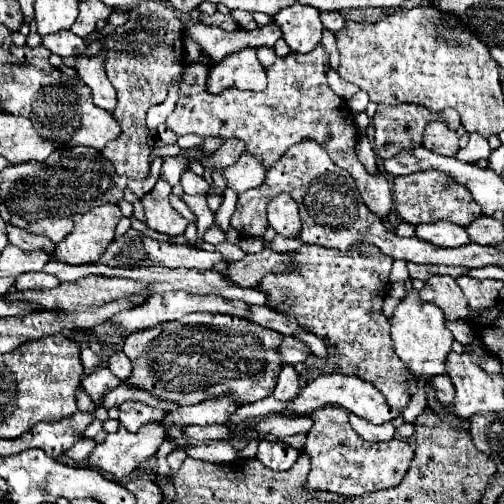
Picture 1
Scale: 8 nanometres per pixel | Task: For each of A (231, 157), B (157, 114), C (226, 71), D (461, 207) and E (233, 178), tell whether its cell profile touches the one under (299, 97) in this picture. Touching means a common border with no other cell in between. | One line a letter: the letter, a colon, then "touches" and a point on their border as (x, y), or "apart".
A: touches (238, 140)
B: touches (175, 102)
C: touches (234, 87)
D: touches (392, 193)
E: touches (256, 159)

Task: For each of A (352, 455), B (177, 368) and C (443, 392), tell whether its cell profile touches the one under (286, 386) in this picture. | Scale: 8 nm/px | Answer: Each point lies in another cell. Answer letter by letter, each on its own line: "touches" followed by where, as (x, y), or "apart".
A: apart
B: touches (277, 379)
C: apart

